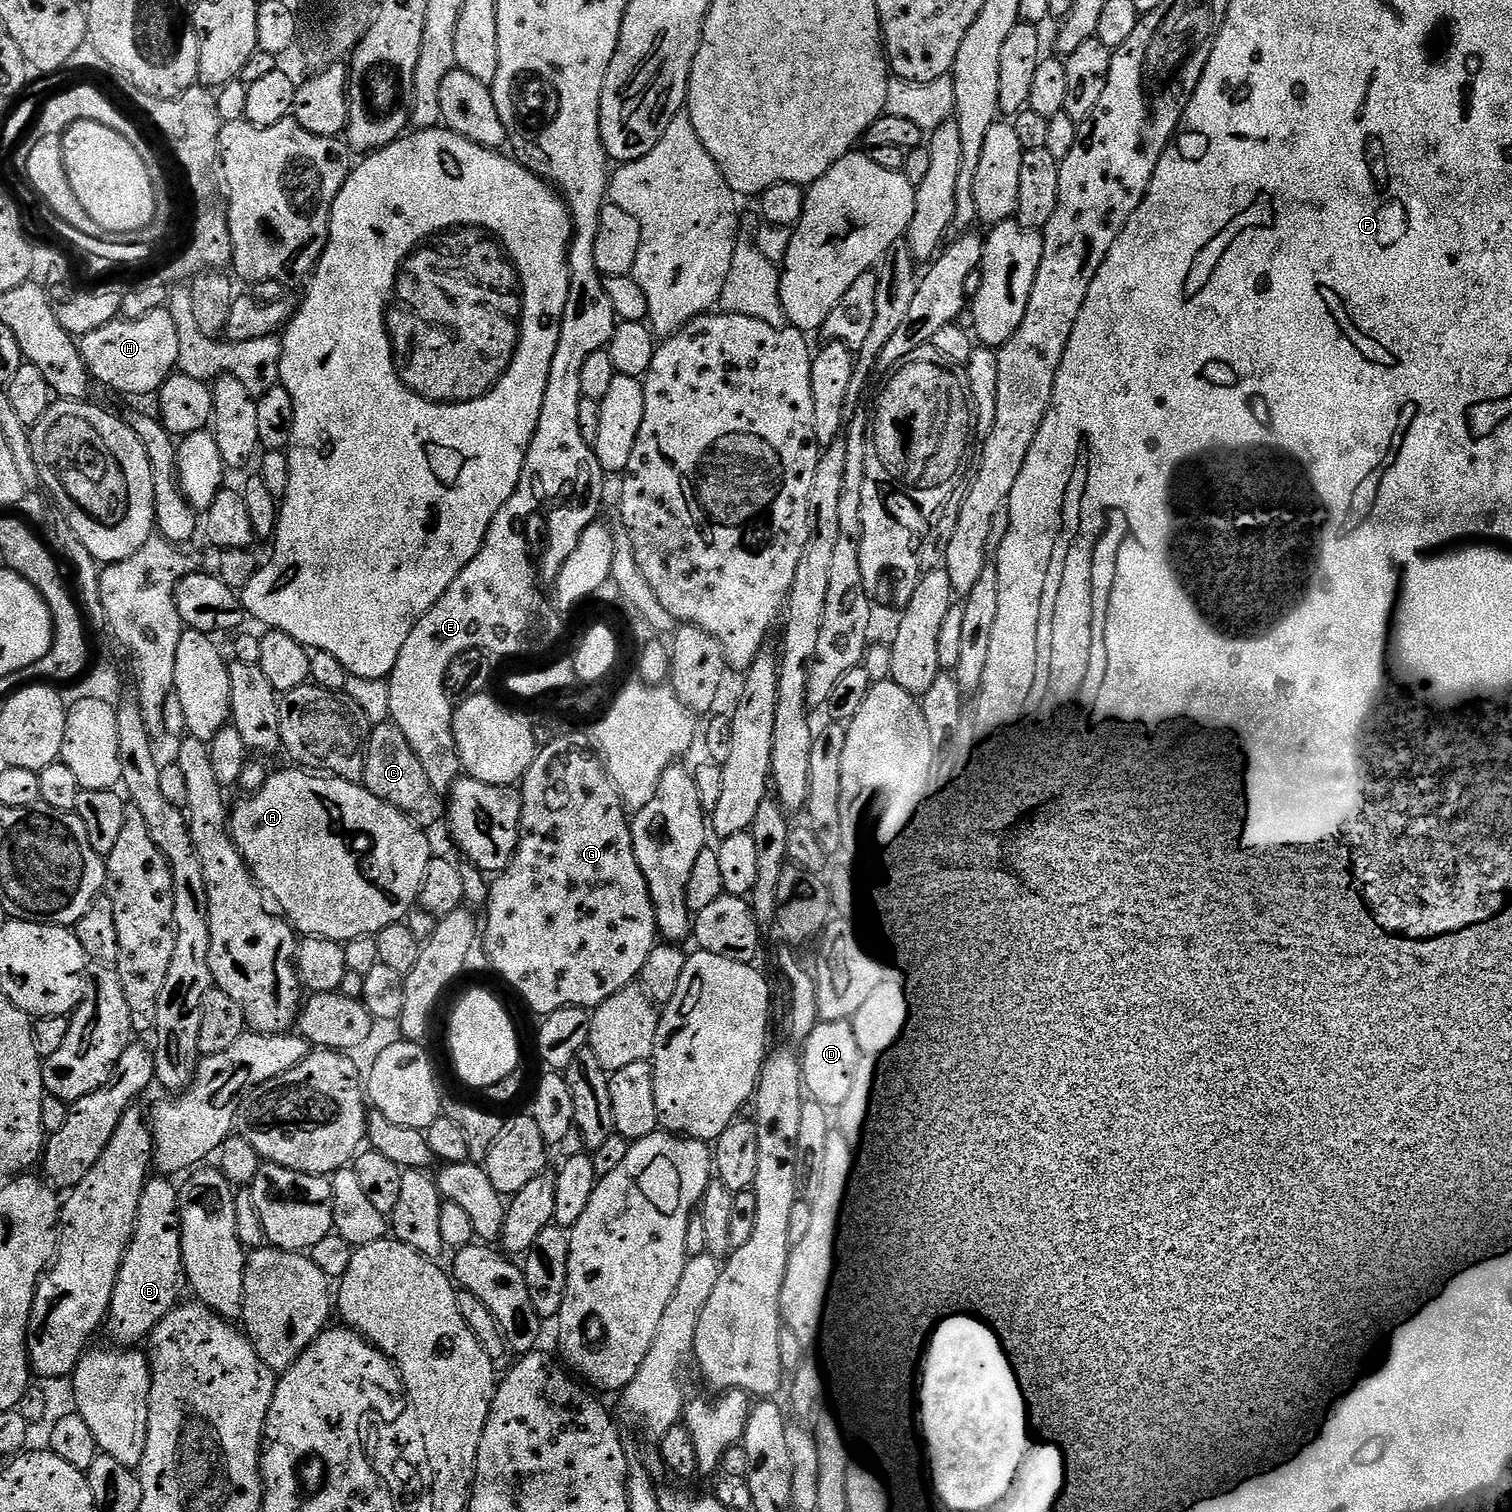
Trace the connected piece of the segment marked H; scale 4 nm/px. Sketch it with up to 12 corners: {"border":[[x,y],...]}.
{"border":[[164,306],[79,337],[93,381],[159,393],[177,371]]}

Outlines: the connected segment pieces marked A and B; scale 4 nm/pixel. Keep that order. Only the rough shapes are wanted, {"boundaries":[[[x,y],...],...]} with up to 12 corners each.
{"boundaries":[[[300,766],[230,812],[301,937],[401,923],[429,833]],[[144,1186],[106,1321],[129,1350],[186,1292],[182,1196]]]}

